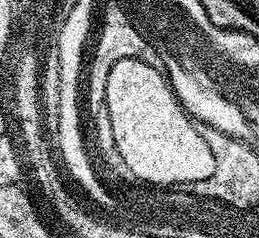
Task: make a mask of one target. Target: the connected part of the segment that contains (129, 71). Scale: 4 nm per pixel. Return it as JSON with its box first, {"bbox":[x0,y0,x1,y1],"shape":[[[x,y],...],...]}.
{"bbox":[106,58,211,183],"shape":[[[123,58],[114,63],[106,79],[106,107],[112,112],[113,127],[118,130],[121,152],[129,156],[129,164],[141,177],[152,177],[156,183],[175,183],[178,179],[208,177],[211,172],[211,153],[201,135],[195,133],[188,113],[174,95],[168,78],[159,68],[147,66],[136,58]]]}

